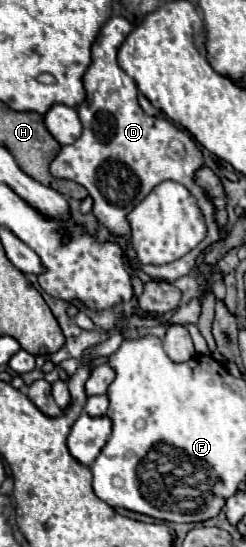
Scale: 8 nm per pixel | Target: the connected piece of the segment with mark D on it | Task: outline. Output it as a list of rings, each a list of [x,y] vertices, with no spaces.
[[[112,16],[102,26],[100,36],[92,44],[92,62],[84,74],[86,100],[78,106],[78,116],[84,128],[82,136],[74,144],[60,148],[58,156],[50,164],[50,174],[54,178],[68,178],[82,184],[88,190],[88,194],[94,198],[94,208],[92,208],[94,216],[116,236],[118,234],[126,236],[130,232],[126,224],[126,214],[140,200],[144,200],[156,184],[164,180],[174,180],[186,186],[190,194],[196,198],[198,208],[204,216],[208,228],[206,238],[186,256],[170,264],[142,266],[142,270],[150,278],[174,282],[182,276],[188,276],[196,268],[196,258],[208,246],[220,240],[220,232],[214,224],[214,206],[208,202],[202,188],[194,182],[194,172],[204,164],[200,148],[196,146],[192,136],[186,130],[178,128],[174,122],[166,118],[148,116],[138,104],[136,82],[116,64],[116,52],[130,32],[132,32],[132,24],[122,16]]]

